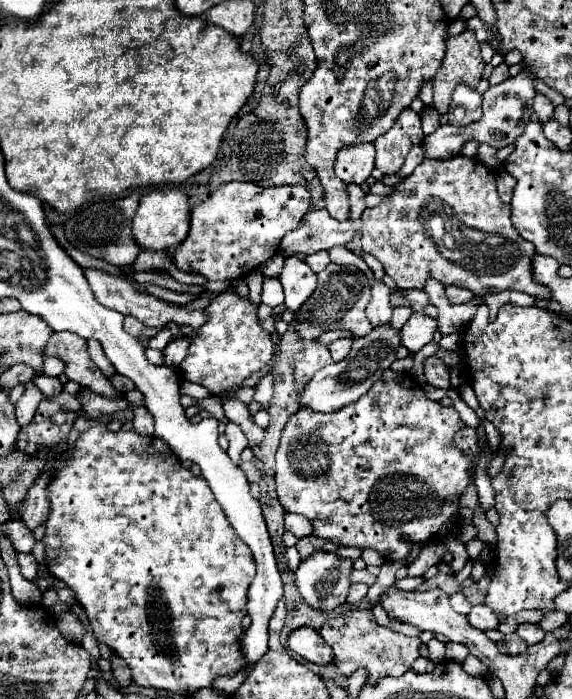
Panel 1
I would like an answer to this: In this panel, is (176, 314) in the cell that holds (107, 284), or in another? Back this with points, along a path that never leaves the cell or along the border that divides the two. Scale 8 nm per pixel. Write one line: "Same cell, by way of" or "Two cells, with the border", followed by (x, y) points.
Same cell, by way of (140, 299)

